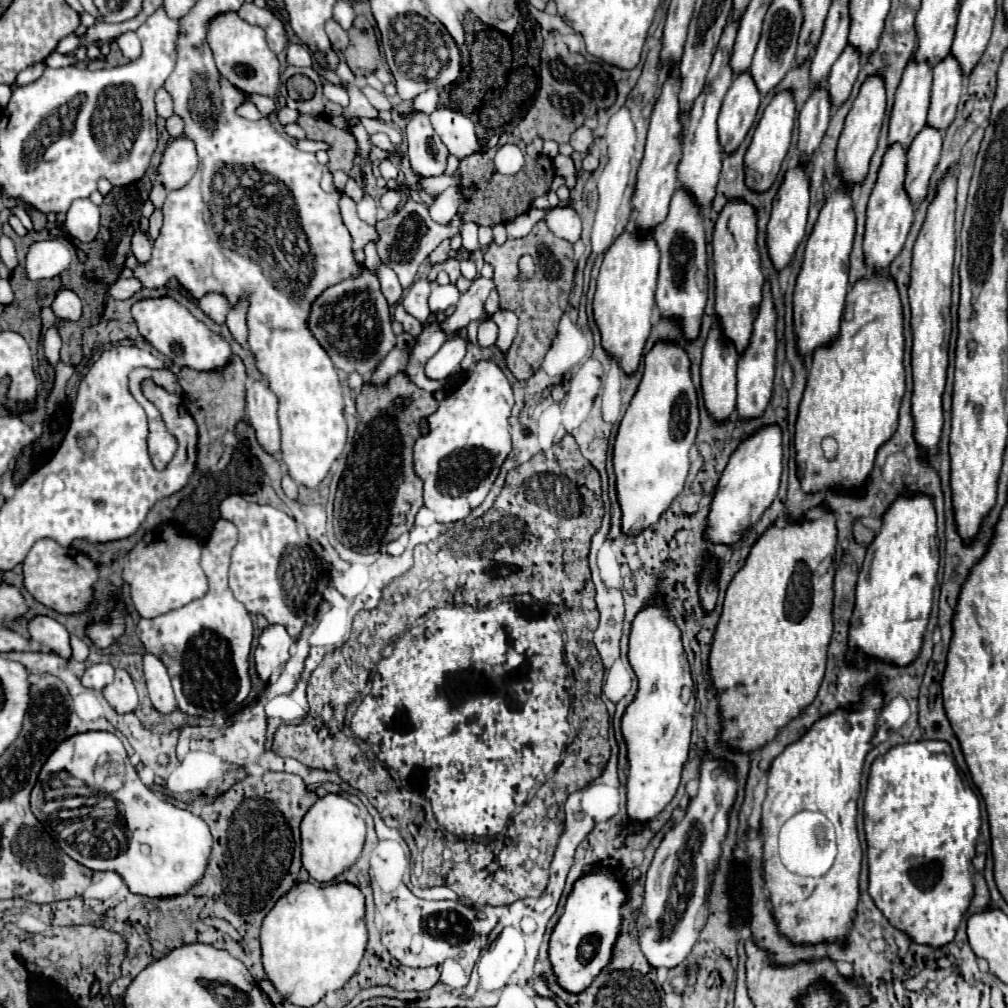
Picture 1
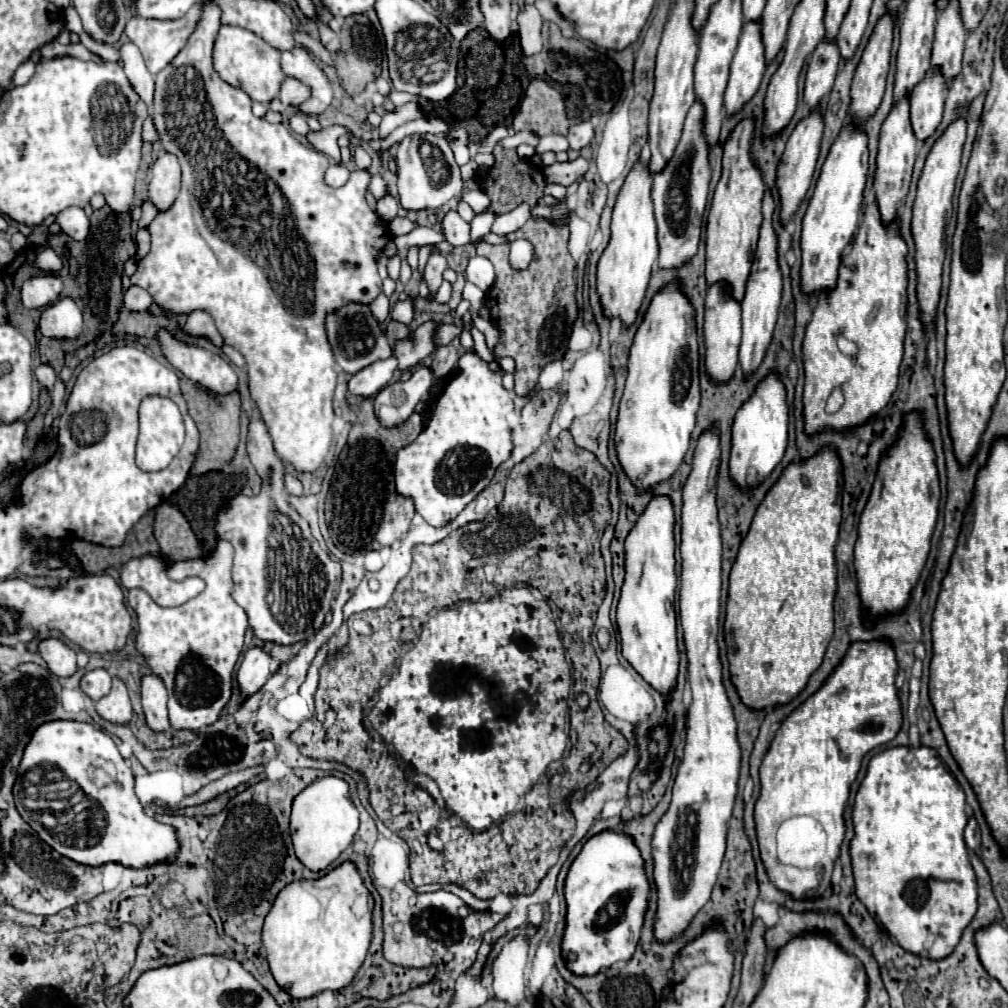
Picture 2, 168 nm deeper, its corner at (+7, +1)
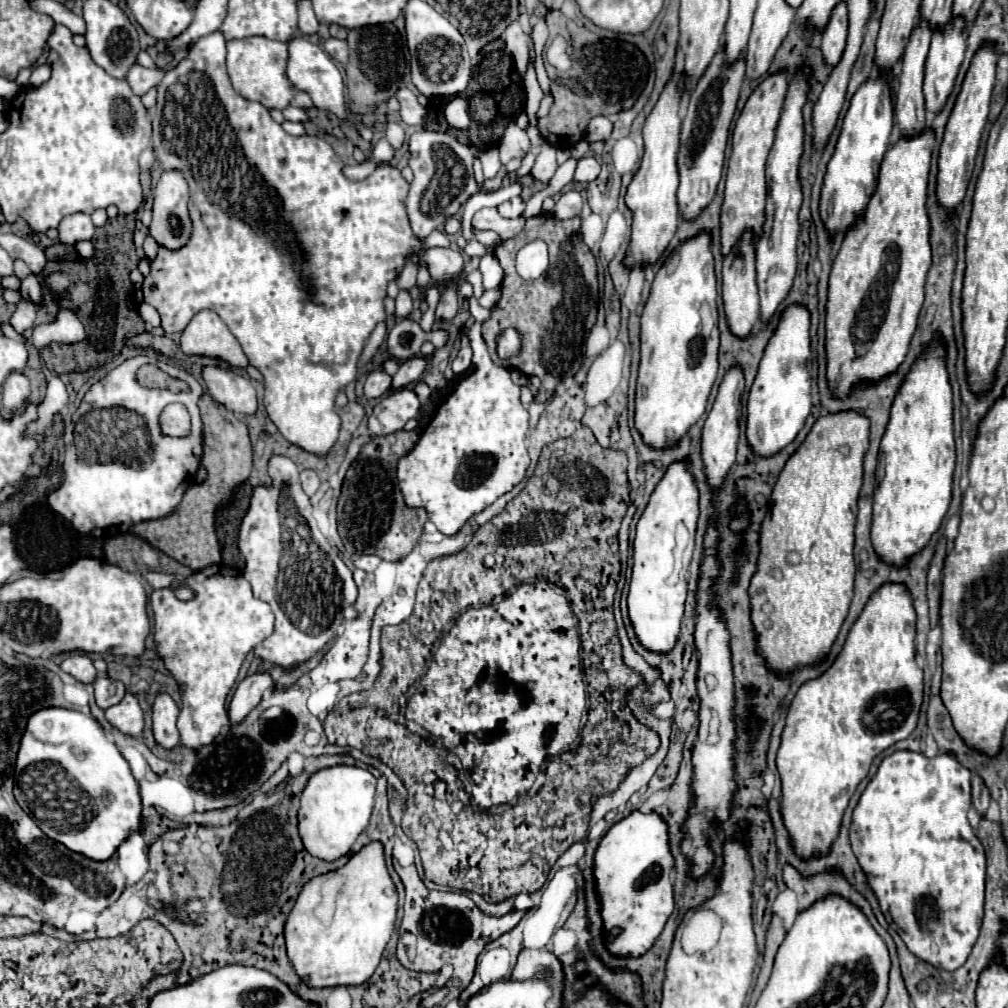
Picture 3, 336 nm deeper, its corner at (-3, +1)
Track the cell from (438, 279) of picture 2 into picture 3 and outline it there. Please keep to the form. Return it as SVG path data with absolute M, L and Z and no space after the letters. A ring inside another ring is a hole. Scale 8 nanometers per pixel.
M447 283L441 287L441 299L437 305L437 317L439 319L453 319L459 307L459 299L457 299L457 287Z

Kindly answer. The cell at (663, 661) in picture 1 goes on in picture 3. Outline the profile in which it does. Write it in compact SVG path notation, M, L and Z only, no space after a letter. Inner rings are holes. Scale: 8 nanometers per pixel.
M673 463L655 487L645 507L633 541L633 573L629 585L629 619L639 643L655 653L671 653L683 619L687 597L687 569L695 545L699 493L689 463Z

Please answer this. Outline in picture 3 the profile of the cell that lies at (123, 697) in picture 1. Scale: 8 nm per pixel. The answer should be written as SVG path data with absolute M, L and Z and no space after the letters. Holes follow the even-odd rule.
M129 691L121 699L121 703L105 709L105 717L121 733L137 737L143 731L143 711L141 711L139 701L135 699L135 695L129 693Z

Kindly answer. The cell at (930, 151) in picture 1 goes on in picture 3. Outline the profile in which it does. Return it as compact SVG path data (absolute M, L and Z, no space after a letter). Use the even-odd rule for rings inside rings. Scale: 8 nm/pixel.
M951 19L951 23L943 29L943 31L935 31L933 39L931 39L931 49L927 55L927 63L925 63L925 85L923 85L923 93L925 93L925 109L933 115L941 113L941 109L945 107L953 87L955 87L955 77L959 73L961 61L963 61L963 53L965 53L965 21L963 19Z

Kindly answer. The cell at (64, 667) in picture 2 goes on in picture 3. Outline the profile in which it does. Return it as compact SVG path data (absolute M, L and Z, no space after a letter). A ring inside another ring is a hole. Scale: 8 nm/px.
M69 655L67 659L63 659L61 669L81 683L93 683L97 677L97 671L87 655Z

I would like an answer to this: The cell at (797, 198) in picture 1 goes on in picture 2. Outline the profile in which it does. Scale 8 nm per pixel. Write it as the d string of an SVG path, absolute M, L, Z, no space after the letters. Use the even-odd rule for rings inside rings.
M815 109L797 123L797 127L793 129L793 133L787 141L787 149L781 157L781 165L777 171L777 185L779 185L779 195L781 195L781 221L783 223L787 223L789 217L799 209L799 203L803 201L803 197L811 185L811 177L813 177L815 163L819 157L819 147L821 147L821 135L823 135L821 109Z

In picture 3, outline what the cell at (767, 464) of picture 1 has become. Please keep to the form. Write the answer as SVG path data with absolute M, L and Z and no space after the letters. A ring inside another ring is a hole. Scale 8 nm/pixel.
M787 307L779 327L769 339L759 363L757 377L747 401L747 443L759 457L773 457L783 451L803 429L811 411L811 351L809 351L809 313L805 307Z

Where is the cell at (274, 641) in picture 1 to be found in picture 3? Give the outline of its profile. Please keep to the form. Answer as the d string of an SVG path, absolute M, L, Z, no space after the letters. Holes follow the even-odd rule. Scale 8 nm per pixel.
M267 671L247 675L239 683L239 687L237 687L237 691L235 691L233 699L231 699L231 705L229 705L231 723L241 723L247 717L247 713L253 707L259 705L261 697L263 697L263 691L271 689L271 687L273 687L273 679L271 679L271 675Z

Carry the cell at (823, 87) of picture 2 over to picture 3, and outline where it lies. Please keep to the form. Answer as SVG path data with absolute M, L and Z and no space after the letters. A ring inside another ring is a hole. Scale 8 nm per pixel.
M839 3L839 7L835 7L835 11L831 13L829 25L825 27L821 39L825 65L835 67L843 57L845 45L847 45L847 7L845 3Z

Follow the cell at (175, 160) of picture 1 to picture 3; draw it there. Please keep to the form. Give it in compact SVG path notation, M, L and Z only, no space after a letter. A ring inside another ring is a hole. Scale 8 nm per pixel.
M163 171L153 189L153 223L149 233L163 247L183 247L191 233L187 211L189 185L181 171Z

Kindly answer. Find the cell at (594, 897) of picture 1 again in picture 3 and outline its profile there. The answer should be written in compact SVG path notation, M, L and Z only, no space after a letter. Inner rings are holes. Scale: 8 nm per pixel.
M633 811L615 823L601 839L593 857L593 879L603 929L617 929L609 943L611 955L641 957L651 949L673 911L671 869L673 857L669 851L667 825L655 813Z

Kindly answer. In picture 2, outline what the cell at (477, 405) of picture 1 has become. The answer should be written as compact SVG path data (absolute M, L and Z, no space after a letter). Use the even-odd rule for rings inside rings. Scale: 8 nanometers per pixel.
M475 349L461 355L457 365L459 373L439 397L427 427L413 443L399 449L395 459L395 491L403 497L411 497L415 501L417 513L433 527L443 527L453 521L489 485L495 469L505 459L509 459L513 451L507 423L507 415L513 411L513 395L503 389L501 377L489 371L487 363L475 353Z

